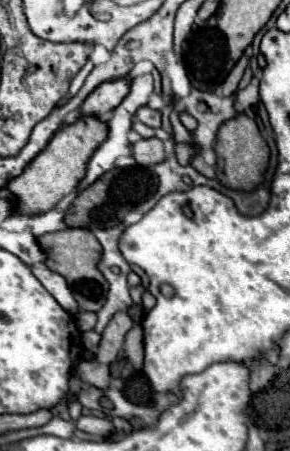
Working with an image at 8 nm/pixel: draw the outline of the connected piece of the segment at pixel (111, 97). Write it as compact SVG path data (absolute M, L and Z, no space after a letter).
M126 78L114 80L114 82L104 82L98 86L80 106L80 116L96 116L96 118L106 118L108 112L112 112L122 98L128 94L130 82Z

